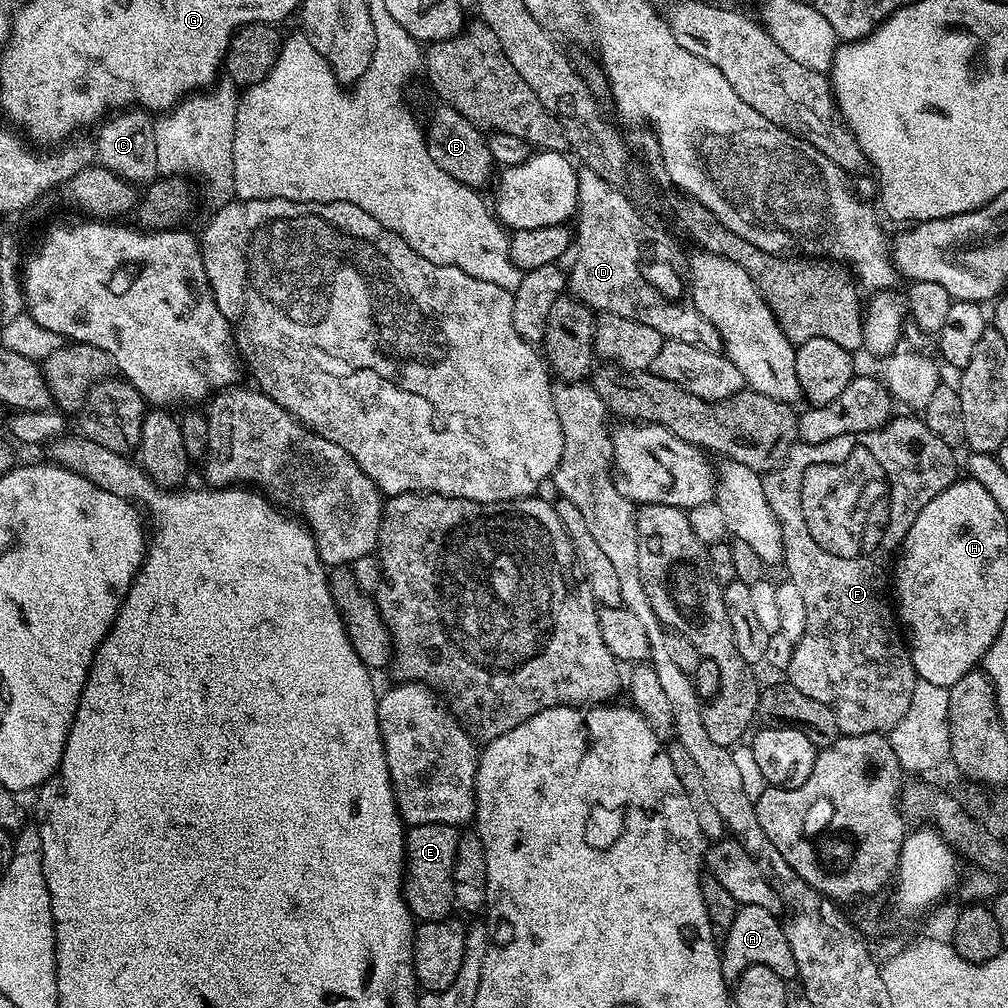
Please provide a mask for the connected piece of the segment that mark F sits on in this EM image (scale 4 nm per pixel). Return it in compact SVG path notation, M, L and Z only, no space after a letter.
M896 414L880 428L875 428L869 432L859 432L858 434L842 434L842 438L830 438L830 442L818 442L817 444L793 443L783 463L773 468L771 472L763 477L766 502L770 504L770 510L774 514L774 518L780 523L780 529L782 530L782 542L784 543L782 564L783 567L788 567L787 579L794 586L798 586L798 590L802 593L802 603L806 606L804 635L795 641L794 647L791 649L791 665L787 669L786 675L788 676L786 676L786 680L787 683L793 684L798 690L802 690L802 694L807 694L810 698L816 699L817 702L822 702L822 706L830 706L830 710L834 710L834 718L838 722L840 731L845 736L874 734L875 732L887 734L891 732L894 726L898 726L898 722L902 722L902 714L906 714L906 710L910 710L912 695L915 694L918 687L918 677L912 665L912 654L909 645L898 627L898 620L894 615L894 608L890 603L889 593L888 596L884 593L884 571L889 571L890 561L864 560L864 562L846 562L846 558L842 558L842 554L822 554L820 550L816 550L810 544L810 532L815 530L815 528L856 528L856 506L858 506L858 502L864 504L864 494L862 494L862 480L864 480L864 448L862 446L864 444L872 448L872 452L878 456L880 462L886 462L890 466L906 464L906 466L914 468L914 476L918 476L918 486L914 486L914 488L918 488L916 509L919 512L914 512L912 506L910 506L908 518L918 518L918 514L924 509L926 502L930 502L935 496L942 494L942 490L946 490L950 485L956 483L958 473L956 473L956 456L952 453L954 451L953 445L948 444L942 438L938 438L938 434L934 434L934 430L930 430L930 426L926 426L923 419L916 417L915 420L912 417L915 415L904 415L908 416Z

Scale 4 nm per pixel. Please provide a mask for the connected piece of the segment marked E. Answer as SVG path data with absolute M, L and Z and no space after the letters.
M414 824L404 838L404 900L417 921L447 920L453 915L454 862L461 833L455 824Z

